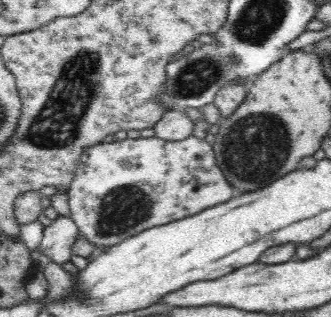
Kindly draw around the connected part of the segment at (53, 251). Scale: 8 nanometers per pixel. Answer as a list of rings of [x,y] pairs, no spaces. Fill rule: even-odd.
[[[62,214],[54,218],[43,230],[40,252],[62,265],[71,260],[73,244],[79,239],[80,231],[70,216]]]

